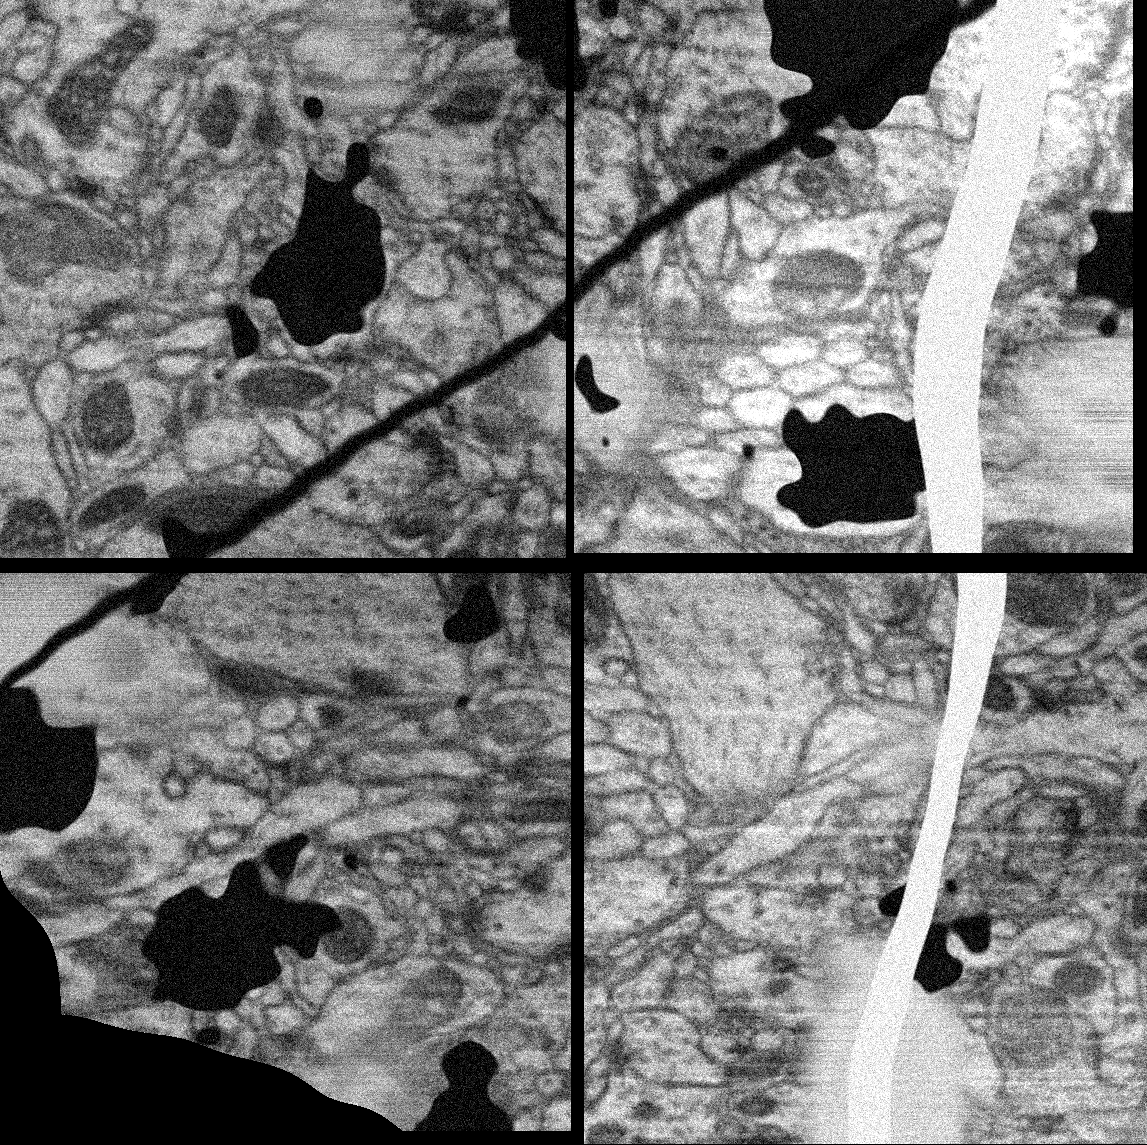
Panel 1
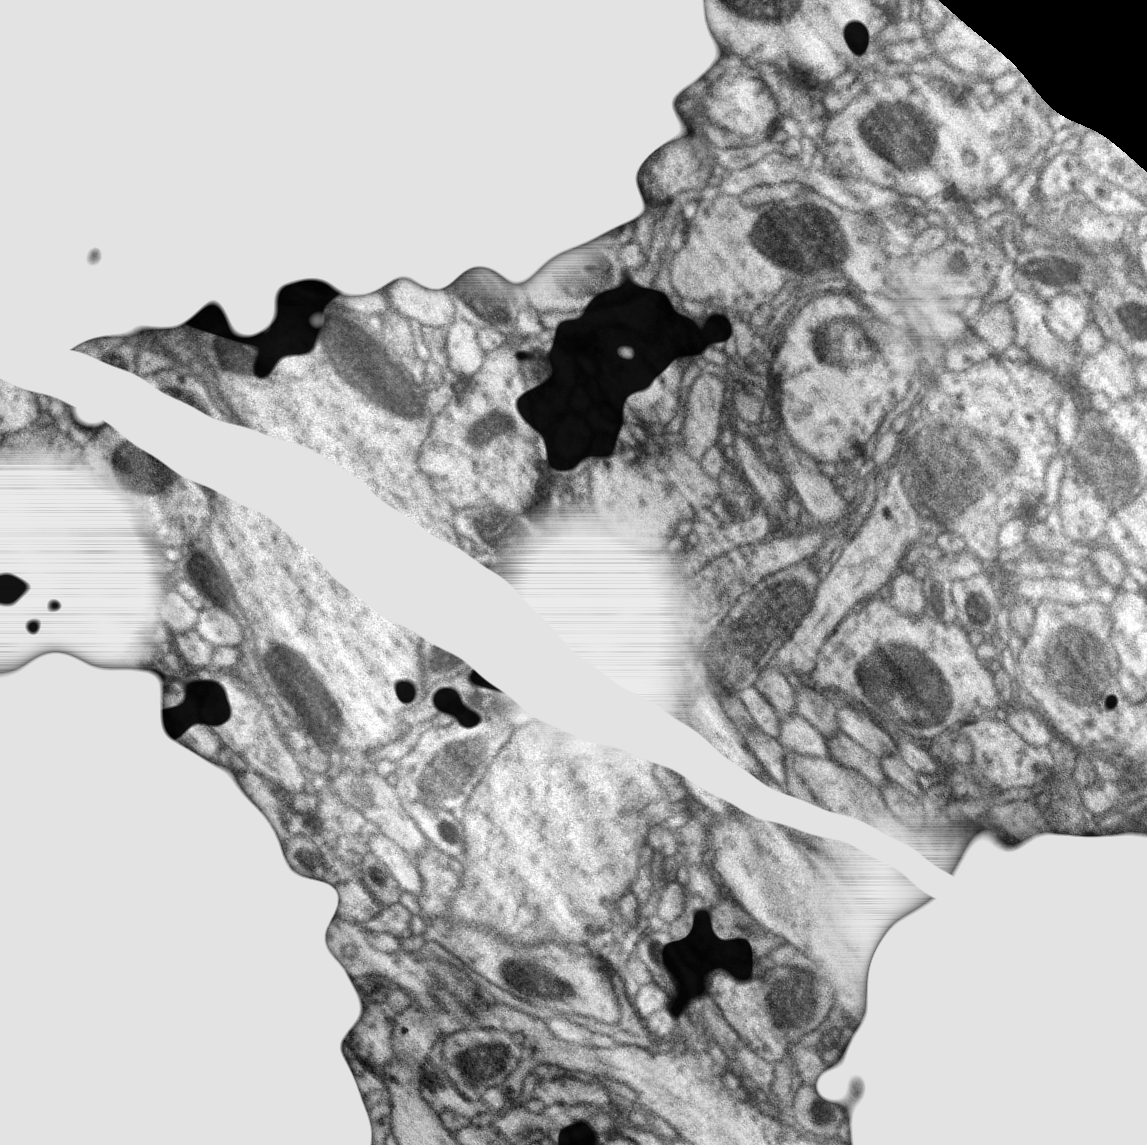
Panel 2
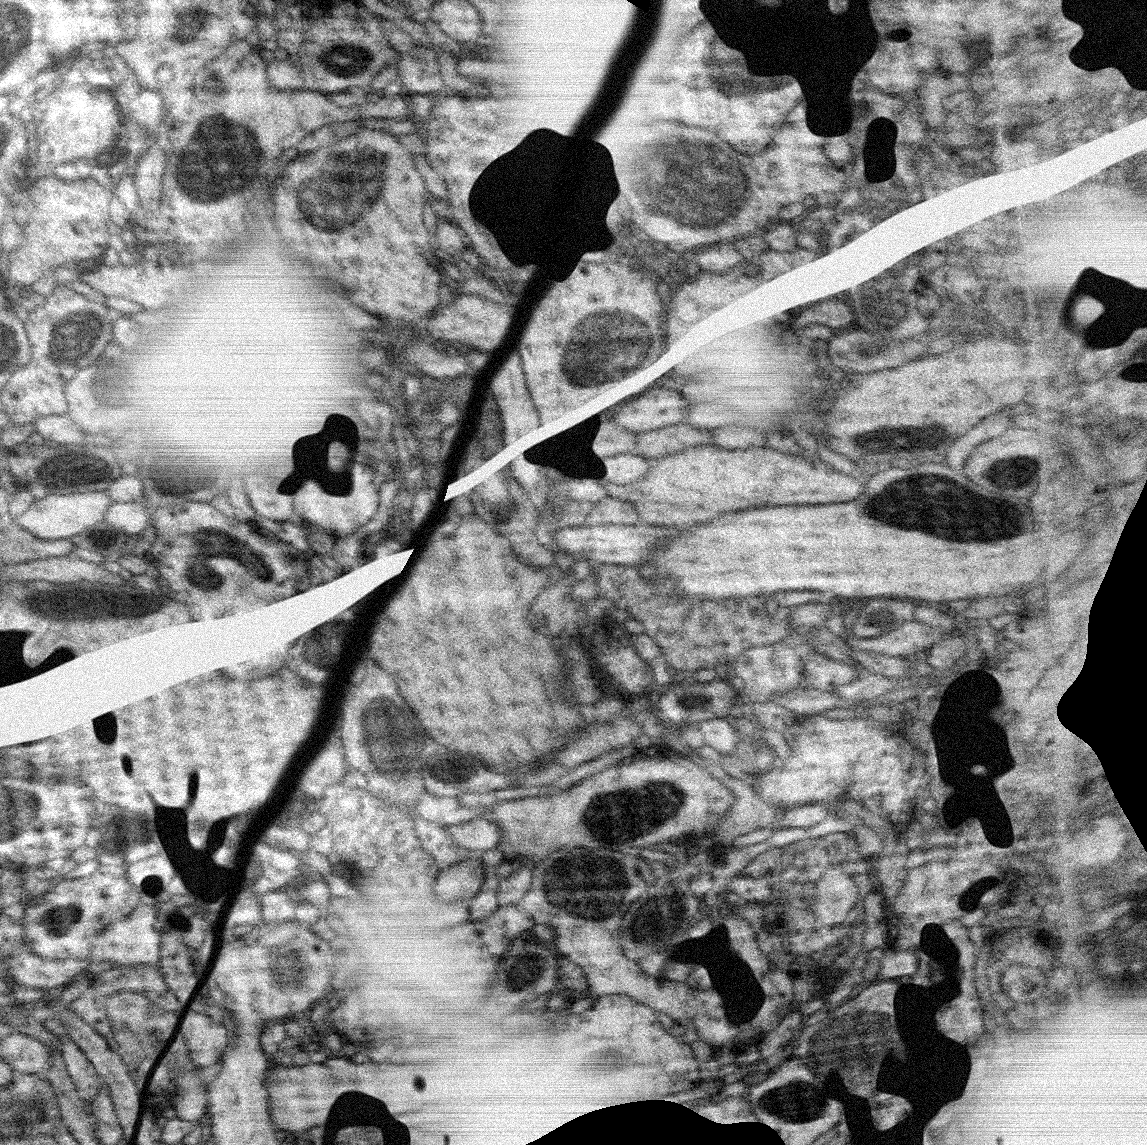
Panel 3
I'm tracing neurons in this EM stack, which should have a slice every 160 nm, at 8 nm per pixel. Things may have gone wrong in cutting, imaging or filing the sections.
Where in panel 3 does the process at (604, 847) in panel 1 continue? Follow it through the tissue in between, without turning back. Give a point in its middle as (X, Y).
(459, 883)

